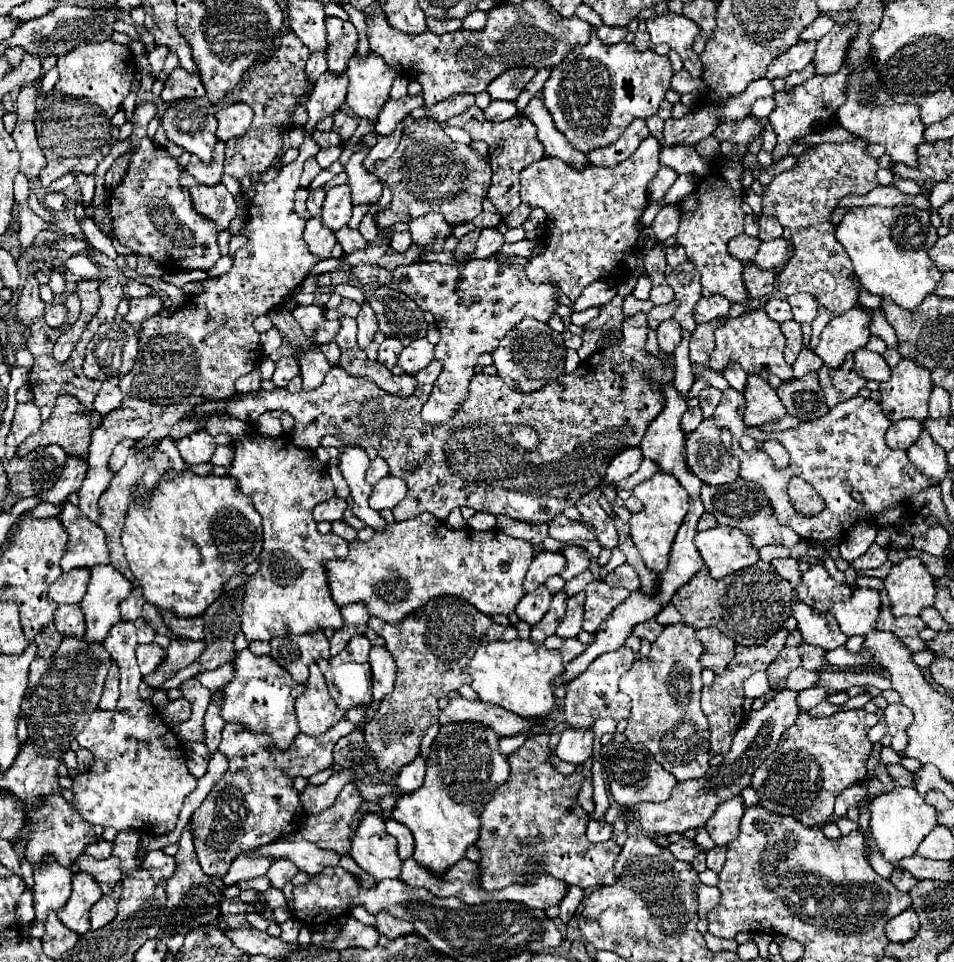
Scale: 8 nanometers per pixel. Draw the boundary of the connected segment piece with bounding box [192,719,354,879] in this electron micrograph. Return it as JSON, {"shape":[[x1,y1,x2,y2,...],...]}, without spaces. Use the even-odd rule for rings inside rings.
{"shape":[[342,719,318,737,298,733,292,745,286,751,280,751,266,733,252,733,238,723,226,723,218,751,226,755,228,771,224,773,224,779,216,781,204,799,202,809,196,809,192,817,196,855,206,875,222,879,240,851,254,851,256,847,264,847,284,835,296,833,300,811,302,821,306,813,298,799,298,791,292,787,294,777,309,778,328,769,332,765,332,749,336,741,352,729,354,723]]}

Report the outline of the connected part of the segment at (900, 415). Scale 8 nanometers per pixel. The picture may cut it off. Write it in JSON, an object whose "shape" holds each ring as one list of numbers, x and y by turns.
{"shape":[[902,359,892,369,892,379,880,383,880,405,892,423,908,417,922,423,928,417,932,387,930,373,924,367,916,365,912,359]]}

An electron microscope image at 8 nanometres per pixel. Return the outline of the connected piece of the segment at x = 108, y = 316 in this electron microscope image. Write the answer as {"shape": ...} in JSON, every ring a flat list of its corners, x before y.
{"shape":[[116,277,106,279,100,285,100,295,102,295,102,305,100,305,100,311,98,311,98,323,100,325,111,323,110,321,113,321,114,315,116,315,116,307,120,303,120,299,124,297,120,279,116,279]]}

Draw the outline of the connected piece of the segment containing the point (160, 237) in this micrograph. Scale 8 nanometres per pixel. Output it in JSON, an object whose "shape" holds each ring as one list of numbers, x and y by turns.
{"shape":[[142,103,136,107,134,111,134,129,130,135,130,163,126,169,126,175,122,177,122,181,110,191,110,215,112,215,112,229,116,239,120,241,120,245,130,247,134,253,138,255,148,255,156,261,160,261,162,265,168,267,176,267,176,269,210,269,218,259,218,231,214,229,214,223,206,217,202,217,200,213,194,211,188,189,184,191,184,187,180,187,178,179,180,179,180,167,178,161,174,157,170,157,170,153,162,147,156,147,152,143,152,139,146,137,146,125,150,123,152,117,156,117,156,105,154,103]]}

